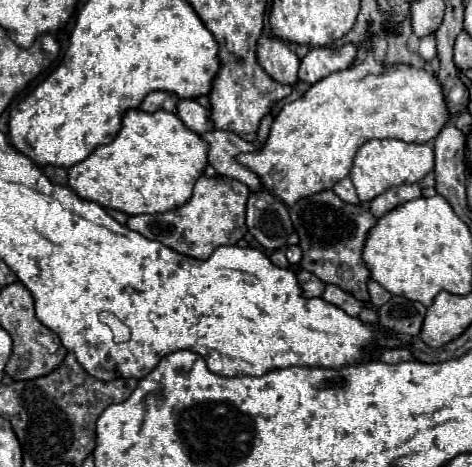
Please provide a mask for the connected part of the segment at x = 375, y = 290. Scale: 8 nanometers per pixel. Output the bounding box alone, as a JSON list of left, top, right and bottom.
[369,280,391,308]

